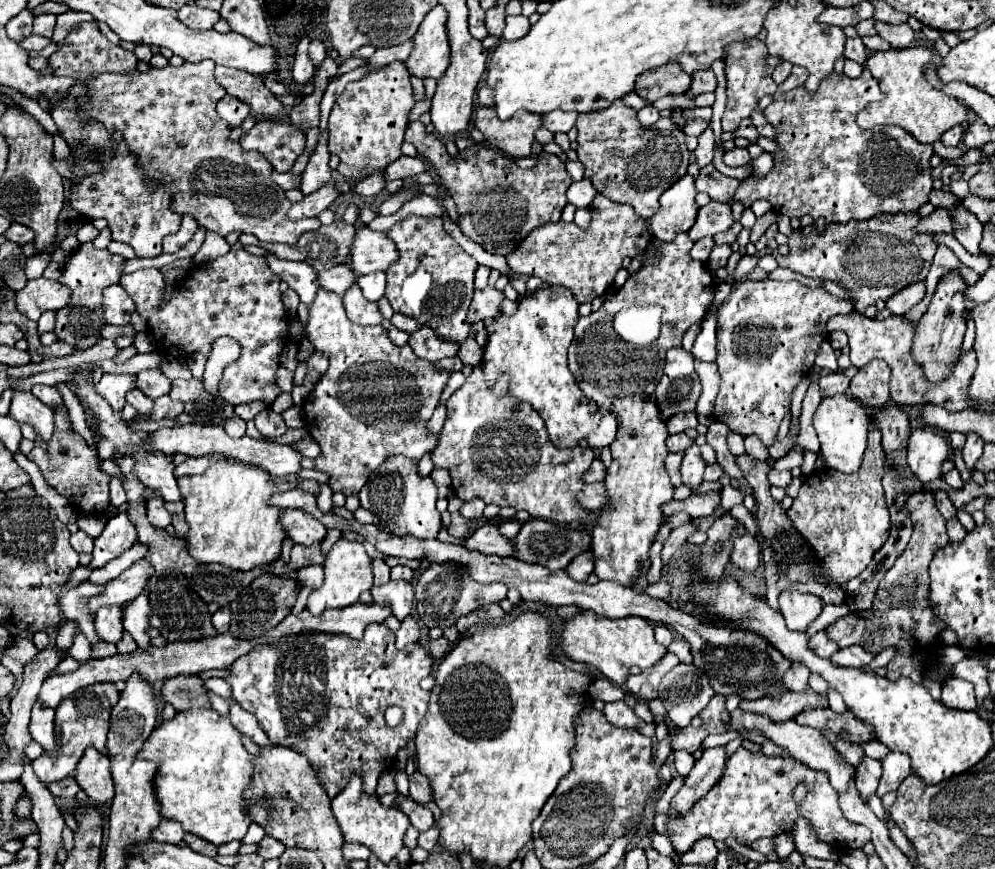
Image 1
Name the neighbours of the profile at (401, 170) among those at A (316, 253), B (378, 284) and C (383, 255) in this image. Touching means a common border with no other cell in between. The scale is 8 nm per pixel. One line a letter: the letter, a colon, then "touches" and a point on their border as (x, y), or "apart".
A: apart
B: apart
C: apart

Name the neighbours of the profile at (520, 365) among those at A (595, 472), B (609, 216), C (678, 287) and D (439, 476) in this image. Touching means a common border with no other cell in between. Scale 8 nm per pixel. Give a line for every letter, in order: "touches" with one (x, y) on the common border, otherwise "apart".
A: apart
B: touches (565, 287)
C: touches (572, 372)
D: apart

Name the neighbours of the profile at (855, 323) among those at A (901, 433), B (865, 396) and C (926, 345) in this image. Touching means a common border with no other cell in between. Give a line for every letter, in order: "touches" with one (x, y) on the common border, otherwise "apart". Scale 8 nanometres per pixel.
A: touches (899, 405)
B: touches (887, 366)
C: touches (922, 365)

